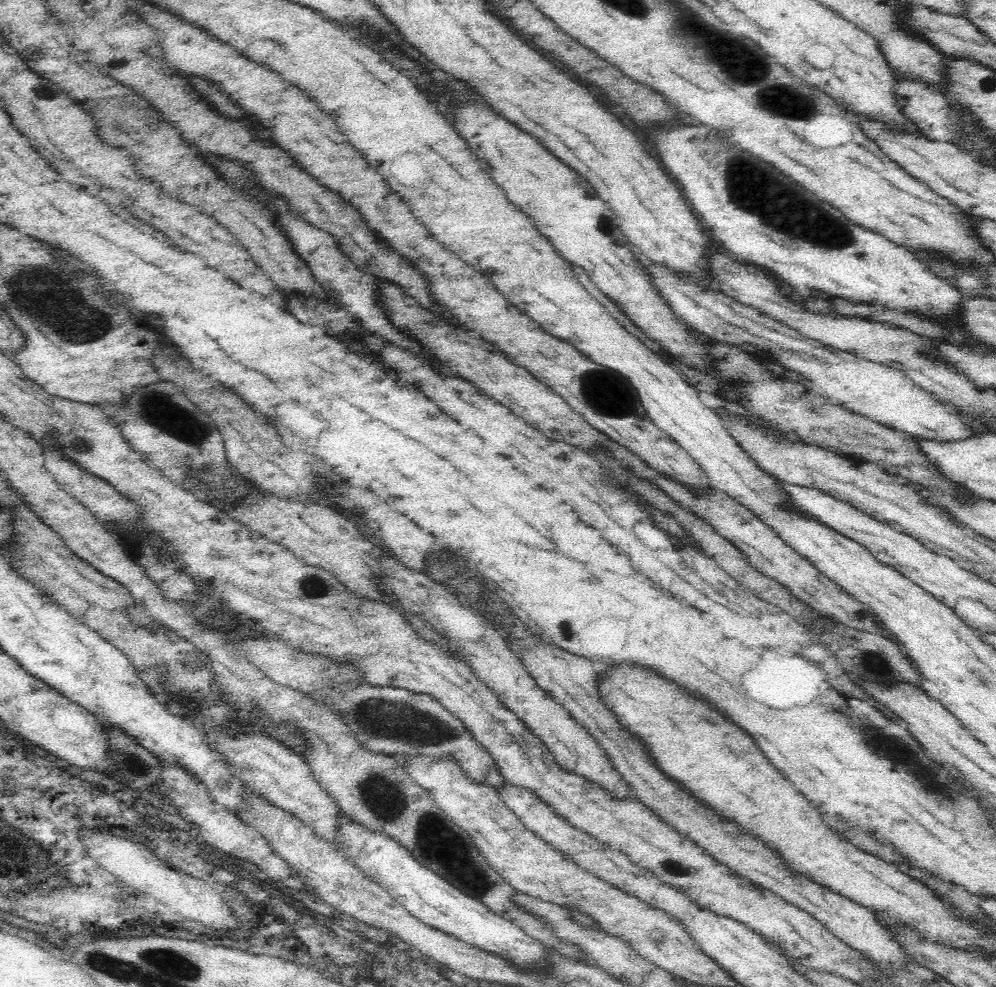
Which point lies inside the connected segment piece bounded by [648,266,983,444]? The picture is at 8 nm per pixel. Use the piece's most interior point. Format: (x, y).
(886, 395)

